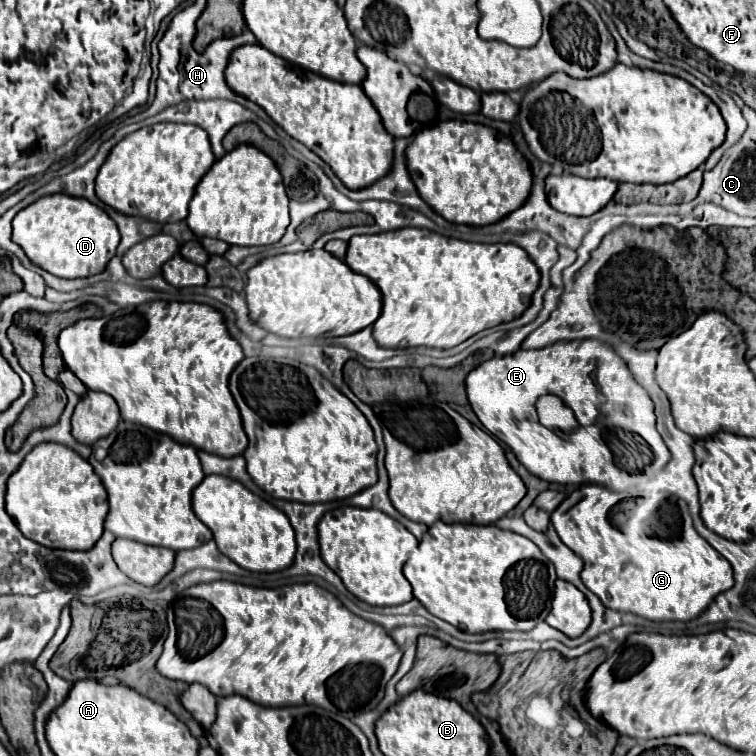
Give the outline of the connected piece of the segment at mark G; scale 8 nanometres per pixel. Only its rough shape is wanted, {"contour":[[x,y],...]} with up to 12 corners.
{"contour":[[584,485],[552,513],[614,611],[690,621],[732,565],[668,493]]}

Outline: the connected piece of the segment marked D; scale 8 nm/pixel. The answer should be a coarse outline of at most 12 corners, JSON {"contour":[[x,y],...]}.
{"contour":[[66,193],[14,217],[12,241],[64,279],[102,273],[118,227]]}

